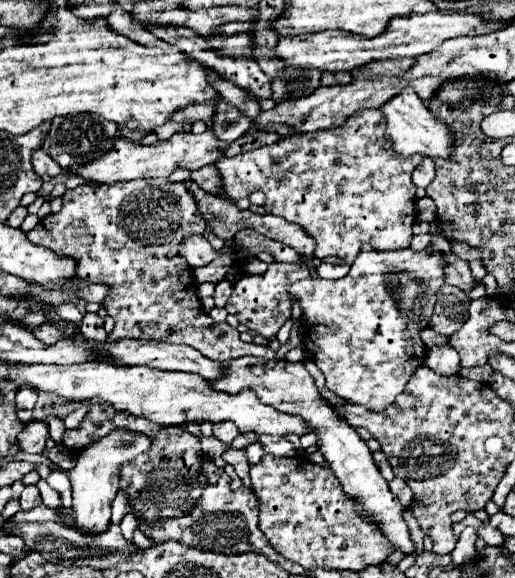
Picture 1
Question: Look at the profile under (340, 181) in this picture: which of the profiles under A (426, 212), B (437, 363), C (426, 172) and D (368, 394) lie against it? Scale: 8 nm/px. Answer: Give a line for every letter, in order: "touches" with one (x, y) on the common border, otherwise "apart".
A: touches (415, 209)
B: apart
C: touches (413, 171)
D: touches (376, 249)

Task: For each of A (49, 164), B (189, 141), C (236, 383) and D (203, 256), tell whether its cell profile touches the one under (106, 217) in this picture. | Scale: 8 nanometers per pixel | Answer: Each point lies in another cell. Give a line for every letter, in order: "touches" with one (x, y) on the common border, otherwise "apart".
A: apart
B: touches (134, 179)
C: touches (249, 356)
D: touches (179, 245)

